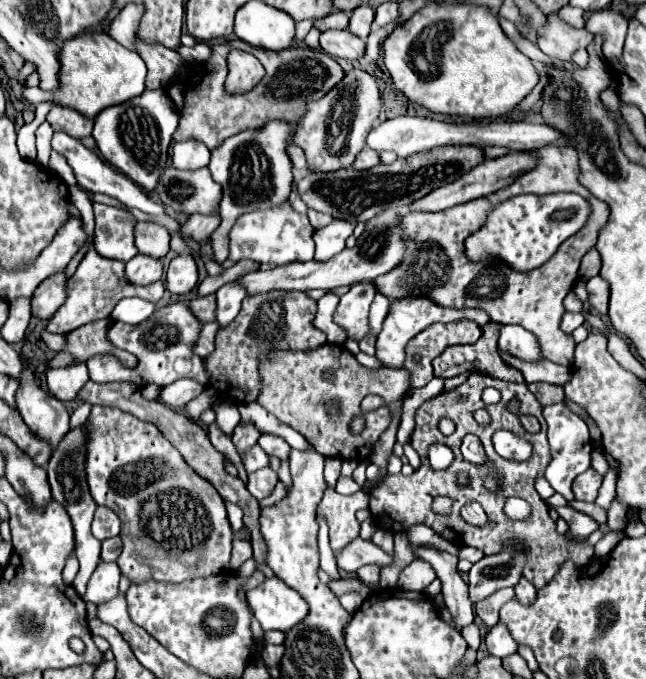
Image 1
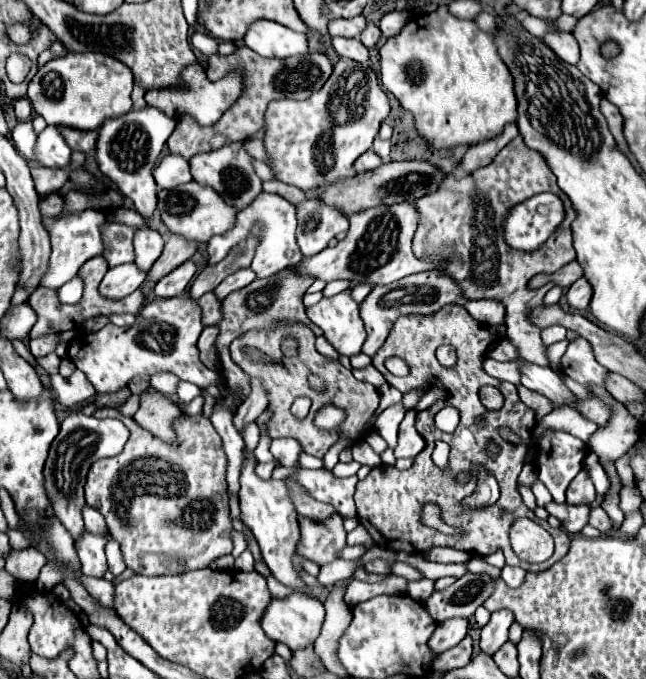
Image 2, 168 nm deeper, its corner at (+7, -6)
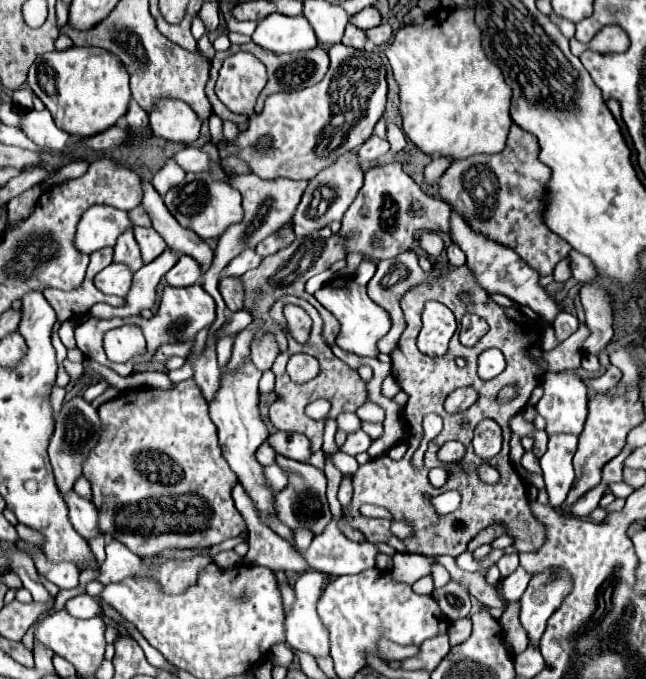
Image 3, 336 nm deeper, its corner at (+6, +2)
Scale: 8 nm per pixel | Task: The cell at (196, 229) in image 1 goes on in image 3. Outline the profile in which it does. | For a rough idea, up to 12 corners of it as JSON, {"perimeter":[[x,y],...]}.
{"perimeter":[[166,249],[134,273],[124,307],[96,303],[90,315],[116,319],[138,315],[156,303],[156,285],[178,255]]}

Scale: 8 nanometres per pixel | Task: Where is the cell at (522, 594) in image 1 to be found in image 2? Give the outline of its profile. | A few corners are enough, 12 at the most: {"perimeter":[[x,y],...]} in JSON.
{"perimeter":[[521,567],[501,569],[501,579],[509,587],[523,583],[525,571]]}

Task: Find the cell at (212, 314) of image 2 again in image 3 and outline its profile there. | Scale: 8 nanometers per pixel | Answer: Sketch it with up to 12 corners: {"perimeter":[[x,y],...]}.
{"perimeter":[[220,279],[218,291],[230,311],[242,309],[242,285]]}

